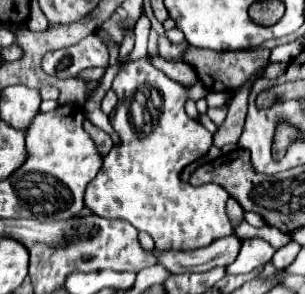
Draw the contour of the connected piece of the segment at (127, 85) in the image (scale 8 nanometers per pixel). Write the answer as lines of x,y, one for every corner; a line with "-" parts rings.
148,59
126,63
116,75
112,89
118,95
118,105
110,113
110,123
120,137
120,145
114,145
112,151
102,157
102,169
98,171
96,179
92,179
92,183
88,183
86,187
84,195
86,207
90,207
92,213
104,215
108,219
130,221
138,231
146,231
154,239
158,251
170,251
170,249
190,251
206,247
220,237
232,235
234,231
224,209
228,193
218,185
192,187
190,183
180,179
182,169
188,163
206,155
208,149
212,147
212,133
204,129
198,121
190,119
184,111
184,101
188,97
190,99
206,97
208,89
200,81
196,81
190,89
184,89
180,83
172,81
162,71
152,67

